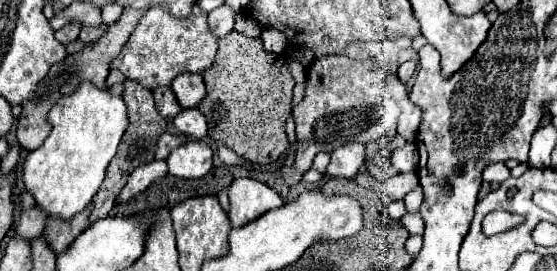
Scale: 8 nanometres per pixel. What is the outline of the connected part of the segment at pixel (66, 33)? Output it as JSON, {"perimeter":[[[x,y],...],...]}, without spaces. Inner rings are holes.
{"perimeter":[[[71,21],[71,23],[67,23],[65,27],[61,27],[59,31],[55,31],[55,37],[57,37],[63,45],[67,45],[69,41],[75,41],[75,39],[77,39],[79,29],[81,29],[81,25],[75,23],[75,21]]]}

